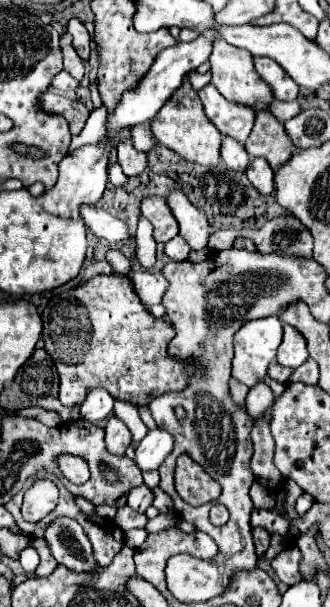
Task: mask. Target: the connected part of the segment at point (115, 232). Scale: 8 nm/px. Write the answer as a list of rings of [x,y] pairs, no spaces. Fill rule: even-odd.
[[[85,206],[85,208],[81,208],[81,216],[97,238],[103,238],[111,244],[123,244],[123,246],[129,246],[133,242],[133,236],[129,234],[127,224],[123,220],[111,216],[109,212],[105,212],[97,206]]]

